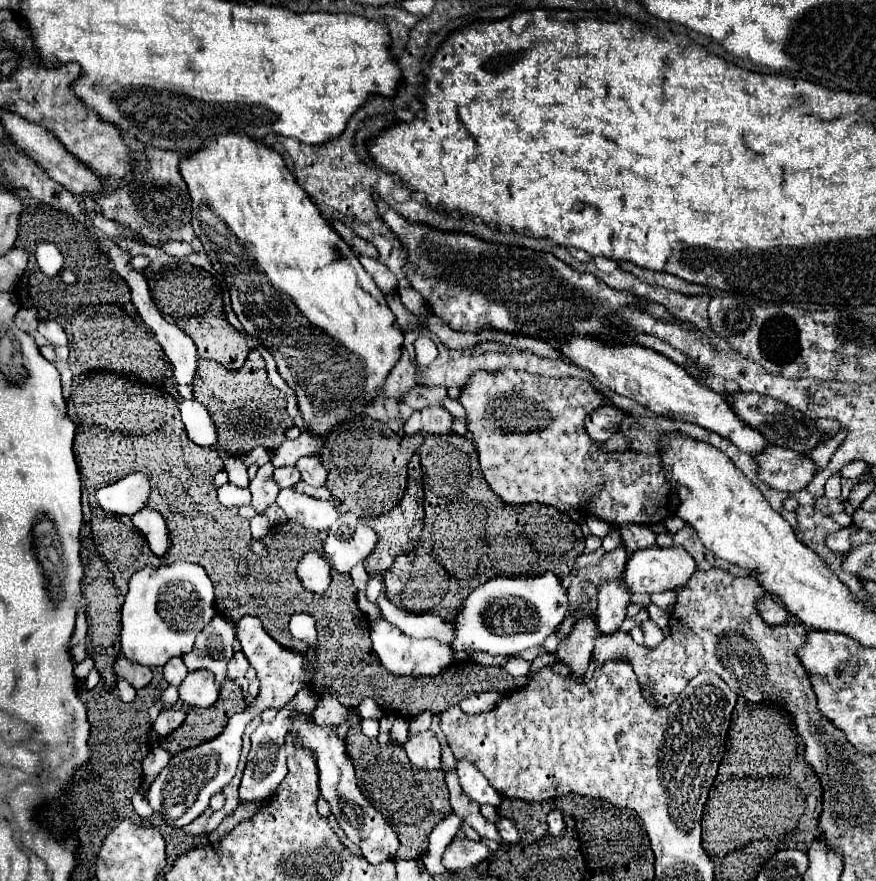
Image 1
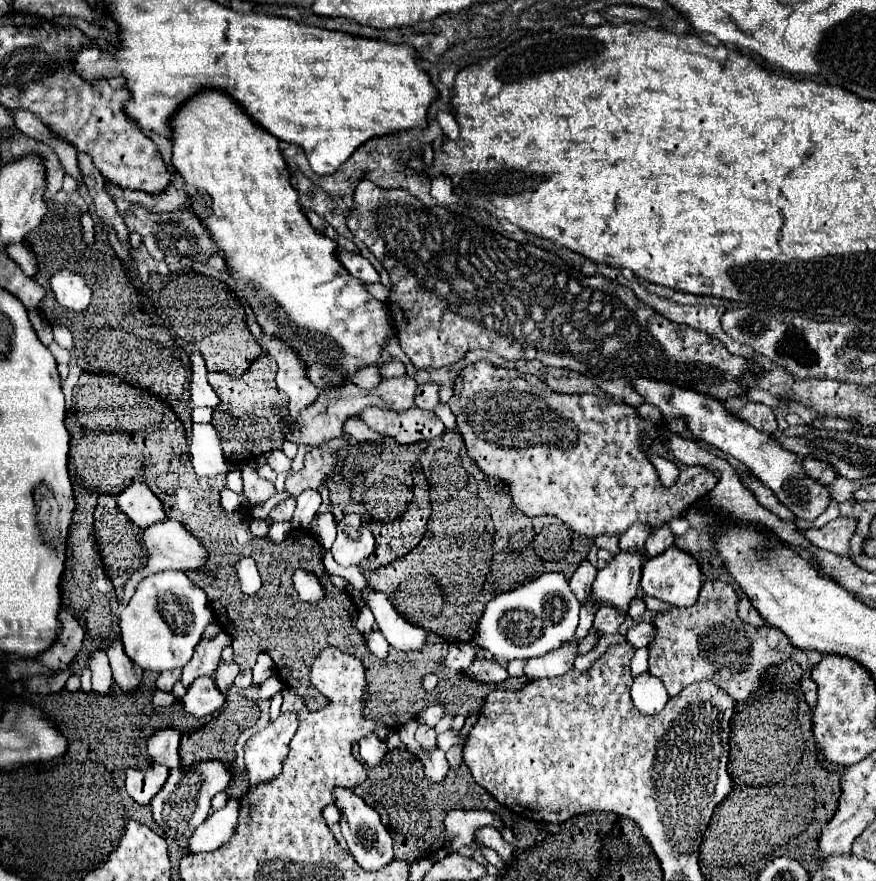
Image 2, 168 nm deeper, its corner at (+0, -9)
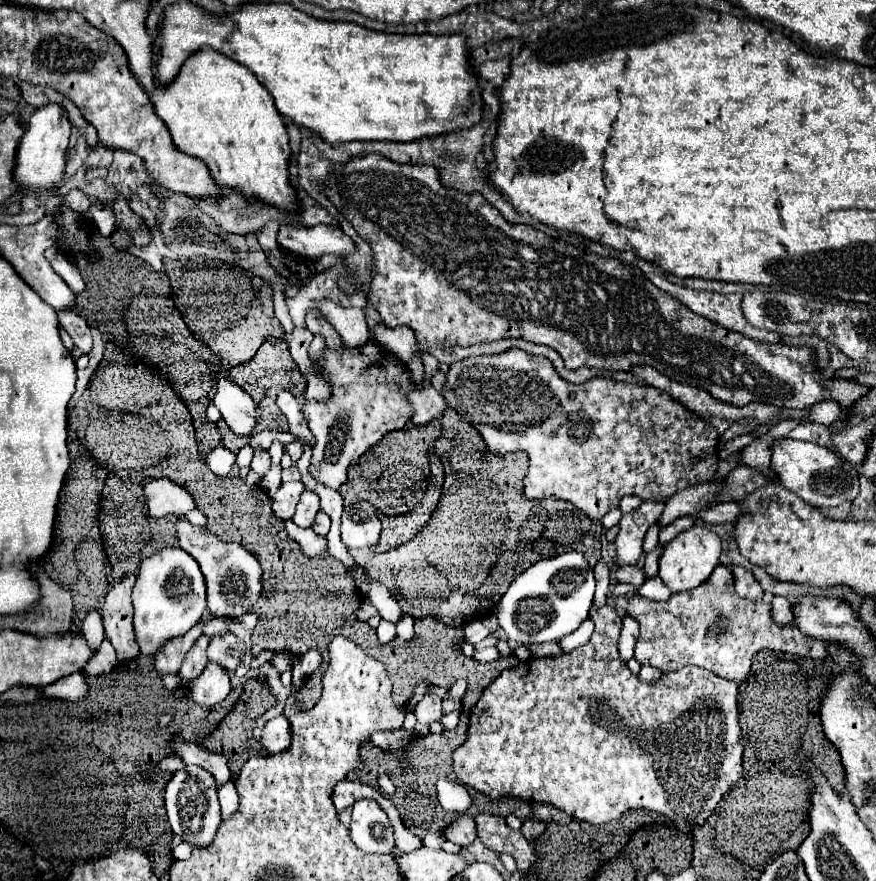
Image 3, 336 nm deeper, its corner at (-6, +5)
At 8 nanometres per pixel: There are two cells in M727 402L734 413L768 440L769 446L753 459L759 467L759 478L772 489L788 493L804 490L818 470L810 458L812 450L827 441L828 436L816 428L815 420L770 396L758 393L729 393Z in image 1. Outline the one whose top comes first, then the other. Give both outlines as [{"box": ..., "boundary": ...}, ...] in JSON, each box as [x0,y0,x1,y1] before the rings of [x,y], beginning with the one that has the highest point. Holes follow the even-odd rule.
[{"box":[727,392,828,455],"boundary":[[[736,392],[729,393],[727,402],[732,406],[734,413],[749,426],[758,430],[768,440],[769,445],[788,448],[800,454],[810,455],[819,444],[827,441],[828,436],[816,428],[815,420],[804,416],[798,410],[776,400],[770,396],[758,393]]]},{"box":[753,445,818,493],"boundary":[[[769,445],[764,453],[753,459],[758,464],[761,482],[788,493],[807,488],[818,472],[810,455],[776,445]]]}]

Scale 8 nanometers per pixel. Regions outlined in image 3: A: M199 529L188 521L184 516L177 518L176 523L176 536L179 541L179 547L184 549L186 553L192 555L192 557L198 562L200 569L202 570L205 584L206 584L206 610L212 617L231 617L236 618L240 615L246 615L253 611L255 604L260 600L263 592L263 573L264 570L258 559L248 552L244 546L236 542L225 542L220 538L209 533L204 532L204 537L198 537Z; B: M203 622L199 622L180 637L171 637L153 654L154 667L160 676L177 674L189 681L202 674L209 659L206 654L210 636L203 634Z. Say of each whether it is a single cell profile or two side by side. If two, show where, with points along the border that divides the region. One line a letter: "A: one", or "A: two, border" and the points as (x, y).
A: one
B: two, border (202, 633), (185, 653), (181, 665), (176, 671), (177, 673)

